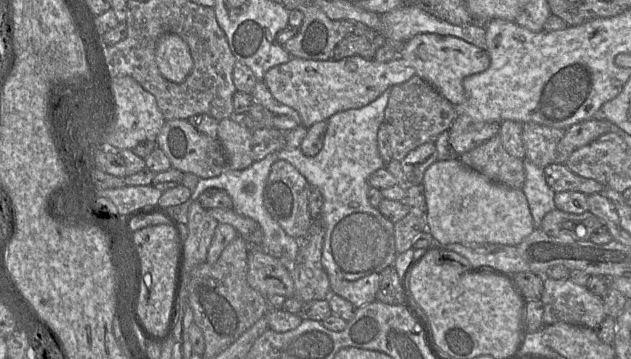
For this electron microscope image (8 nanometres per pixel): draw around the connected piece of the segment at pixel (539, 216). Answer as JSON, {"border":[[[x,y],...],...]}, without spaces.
{"border":[[[527,159],[524,160],[525,182],[522,187],[533,217],[534,229],[539,228],[544,216],[556,209],[554,190],[547,184],[544,168],[540,168]]]}

